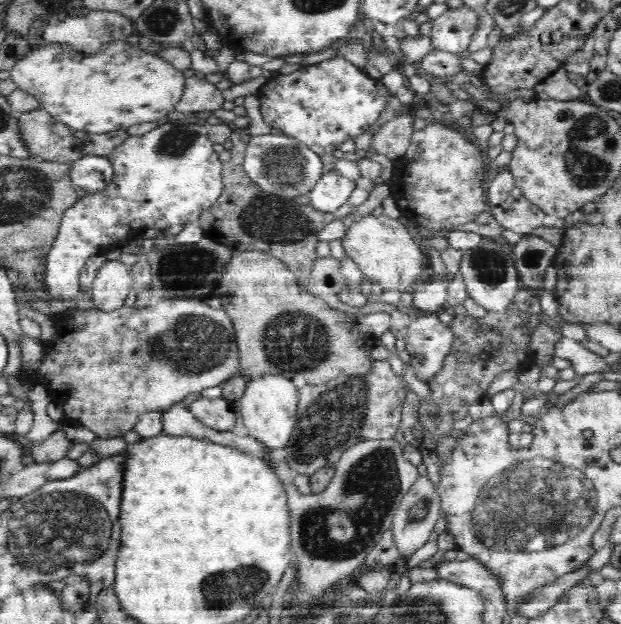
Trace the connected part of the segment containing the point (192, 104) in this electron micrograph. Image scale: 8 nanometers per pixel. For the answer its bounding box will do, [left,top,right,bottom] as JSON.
[176,76,225,113]

